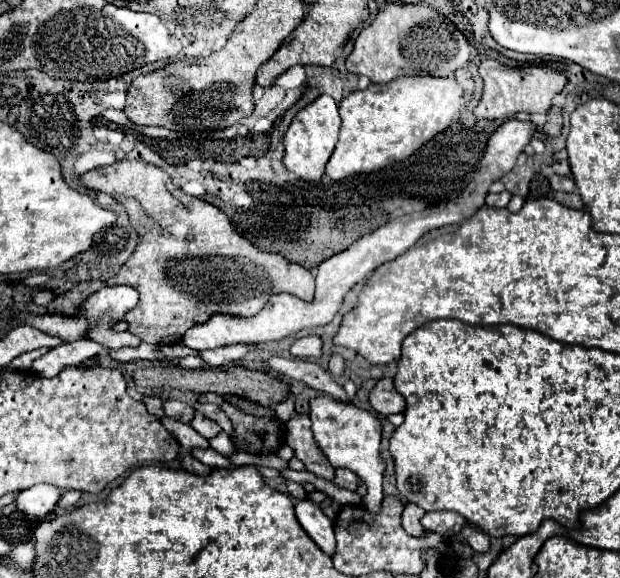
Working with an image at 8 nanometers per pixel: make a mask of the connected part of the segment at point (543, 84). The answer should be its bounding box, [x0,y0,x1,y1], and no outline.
[475,61,567,119]

